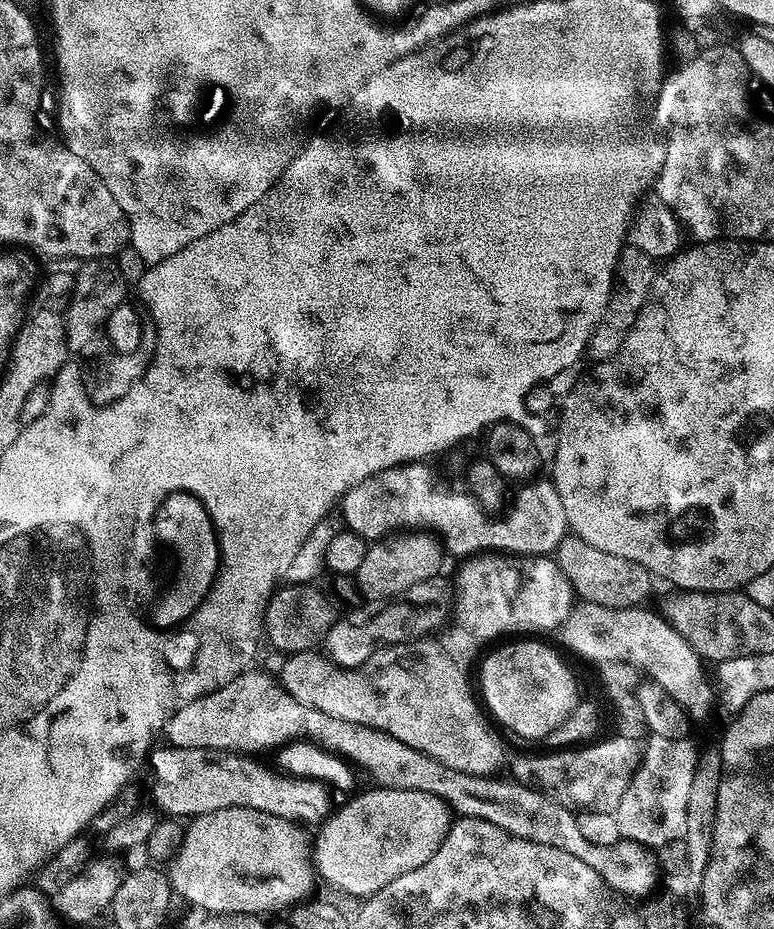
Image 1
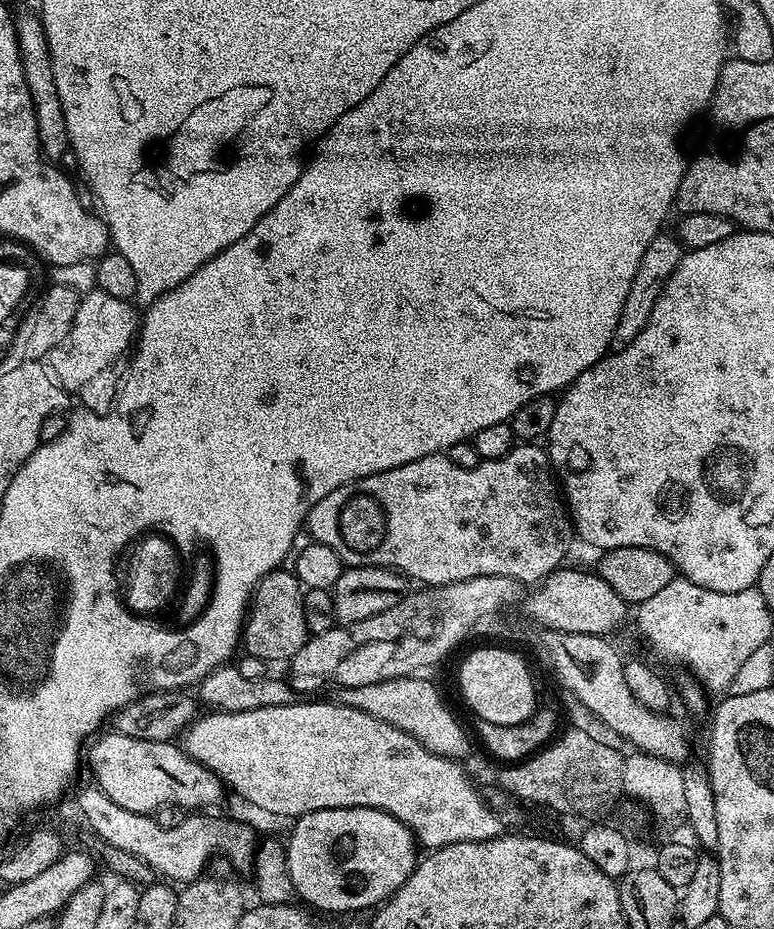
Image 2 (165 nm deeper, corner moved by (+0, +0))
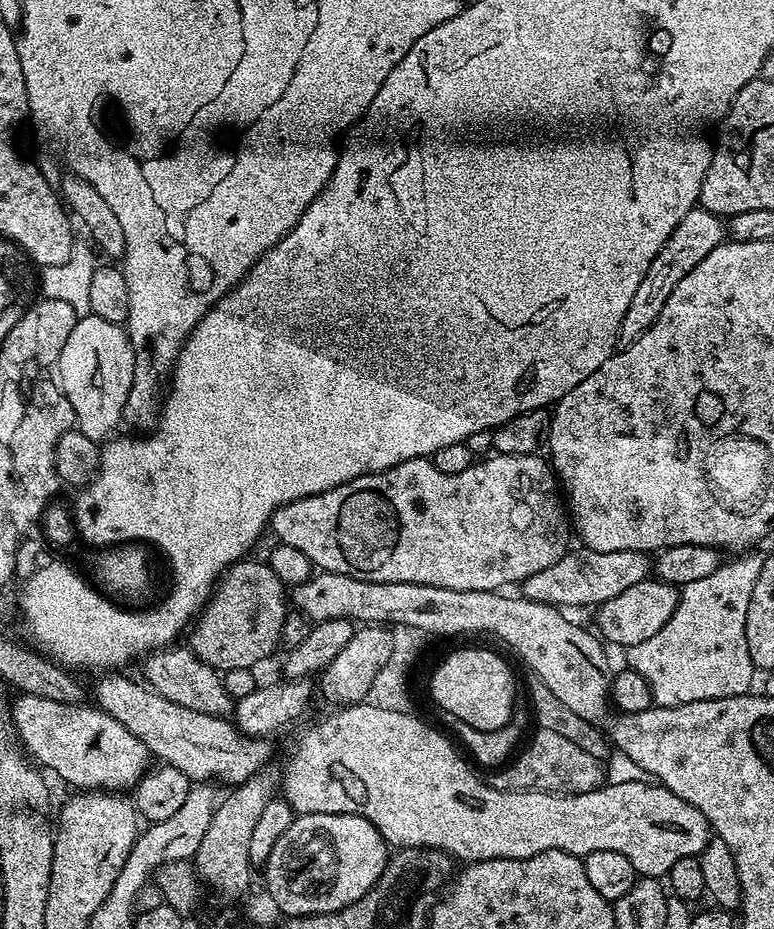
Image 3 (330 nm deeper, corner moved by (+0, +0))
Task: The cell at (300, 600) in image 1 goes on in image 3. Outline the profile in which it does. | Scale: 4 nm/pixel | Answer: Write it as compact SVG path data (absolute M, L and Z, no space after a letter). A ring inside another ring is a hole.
M252 559L238 560L225 568L224 575L220 577L212 595L208 597L207 604L201 608L199 616L190 628L190 647L193 654L221 673L239 668L255 669L256 664L262 663L275 648L281 647L282 622L290 611L290 604L286 599L286 585L278 578L278 574L274 574L267 562L263 559Z

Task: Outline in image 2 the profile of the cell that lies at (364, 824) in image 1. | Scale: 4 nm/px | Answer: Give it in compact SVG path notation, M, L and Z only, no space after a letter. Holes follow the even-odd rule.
M342 807L308 812L299 817L287 837L288 873L297 897L326 912L354 912L373 909L405 884L418 863L415 836L402 822L372 807Z

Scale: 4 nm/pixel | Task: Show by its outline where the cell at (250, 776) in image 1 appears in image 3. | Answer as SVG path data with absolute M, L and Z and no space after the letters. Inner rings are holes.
M21 695L11 705L12 721L19 736L19 743L42 764L48 772L59 774L61 781L66 785L73 784L76 790L103 790L119 793L121 790L135 789L137 783L149 771L150 753L144 743L122 722L118 722L107 712L101 712L97 707L81 706L79 704L63 704L53 700L42 700L38 696Z

